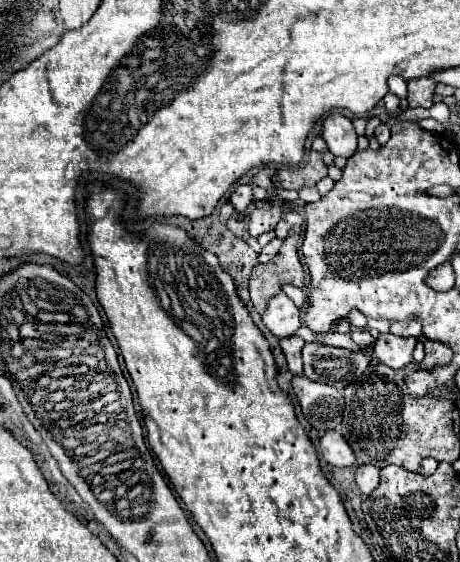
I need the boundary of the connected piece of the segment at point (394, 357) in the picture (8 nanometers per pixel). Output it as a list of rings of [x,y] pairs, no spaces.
[[[380,334],[374,344],[374,356],[378,362],[390,368],[404,368],[412,362],[412,352],[416,348],[416,338],[402,338],[396,334]]]

